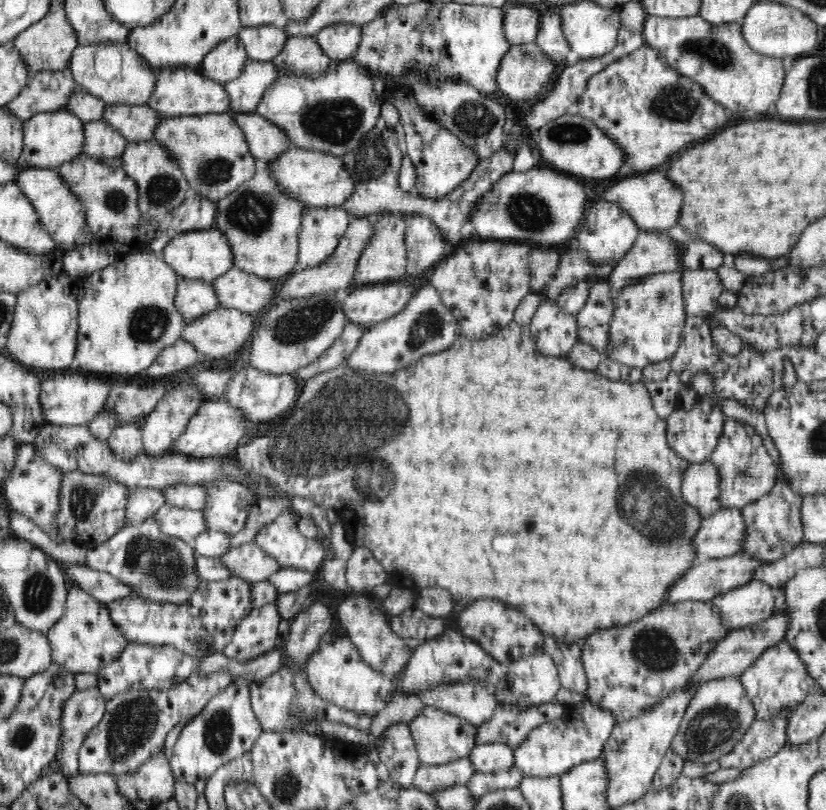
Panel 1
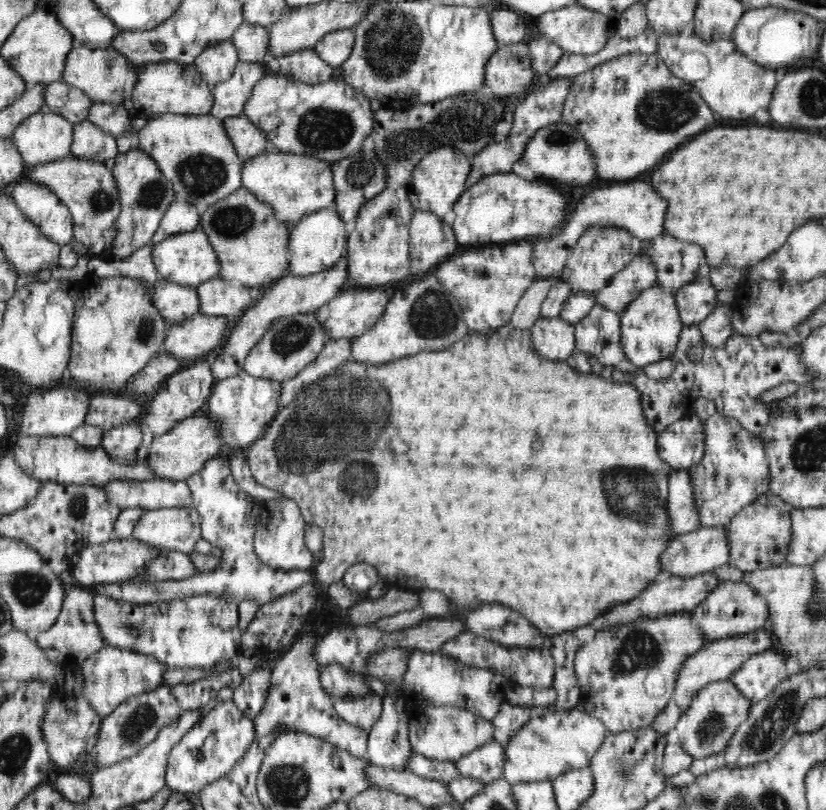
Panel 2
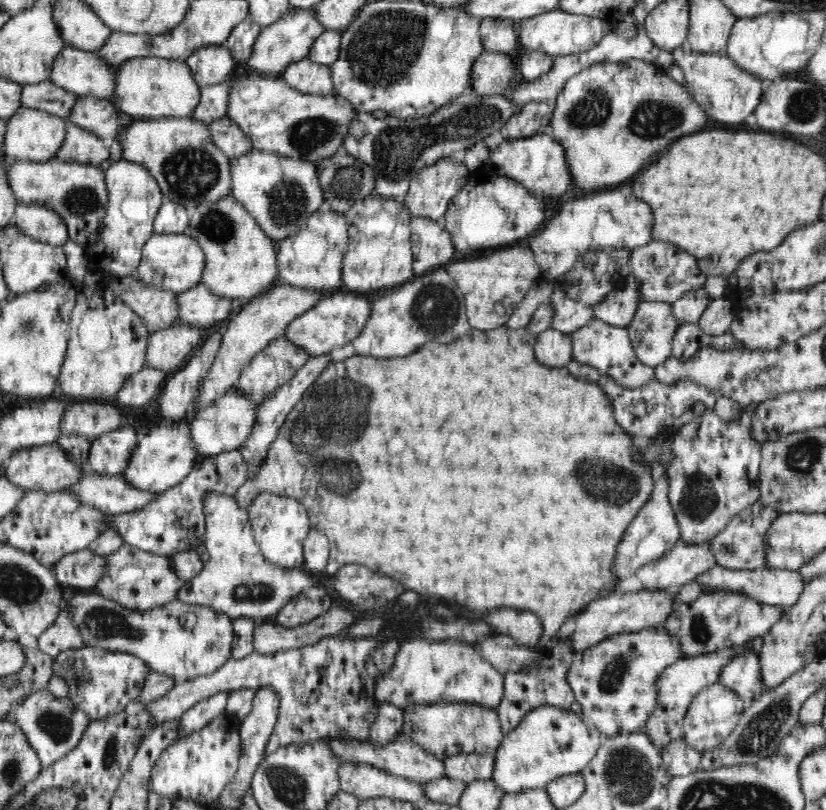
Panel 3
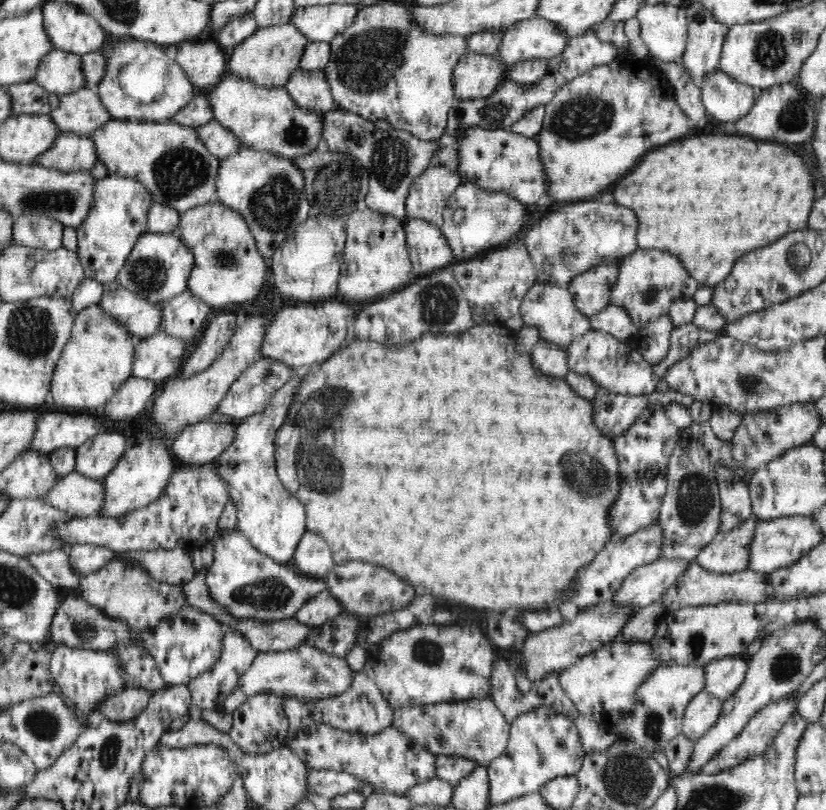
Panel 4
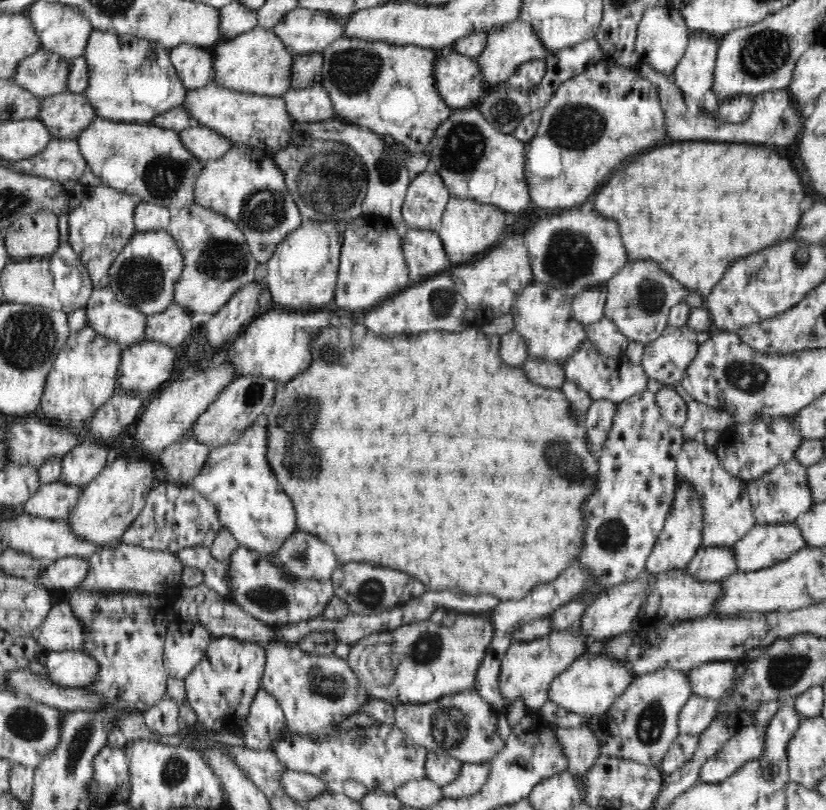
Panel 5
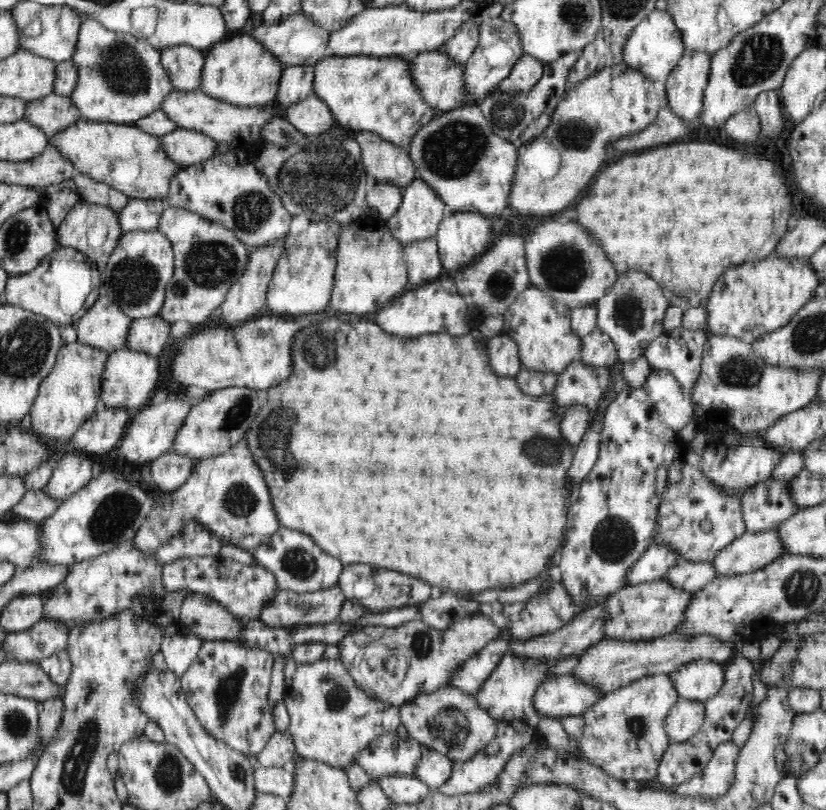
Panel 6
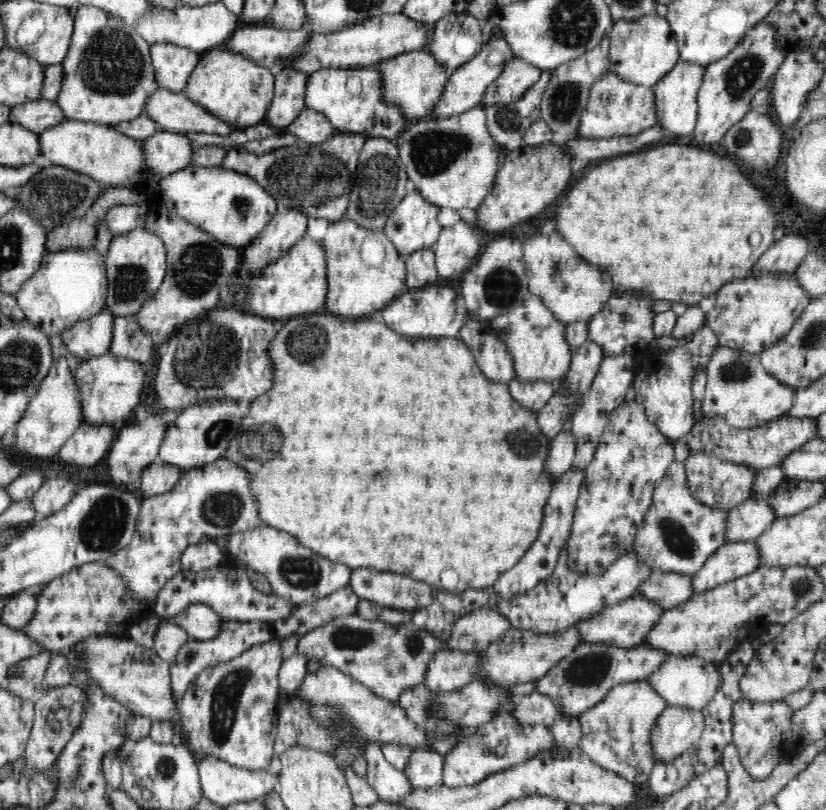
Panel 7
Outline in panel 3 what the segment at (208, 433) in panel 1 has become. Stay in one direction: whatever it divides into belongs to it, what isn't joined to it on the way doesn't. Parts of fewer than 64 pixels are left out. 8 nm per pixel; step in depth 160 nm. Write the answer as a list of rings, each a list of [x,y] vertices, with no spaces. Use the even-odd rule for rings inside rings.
[[[169,422],[164,427],[150,429],[149,433],[137,442],[121,476],[127,486],[158,495],[180,484],[200,460],[201,456],[196,452],[190,435],[189,422]]]

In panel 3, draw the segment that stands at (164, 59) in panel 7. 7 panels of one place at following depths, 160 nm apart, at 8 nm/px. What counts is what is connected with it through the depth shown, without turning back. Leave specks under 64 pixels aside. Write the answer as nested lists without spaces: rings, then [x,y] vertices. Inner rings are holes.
[[[207,45],[194,52],[185,63],[202,88],[230,80],[238,62],[223,45]]]

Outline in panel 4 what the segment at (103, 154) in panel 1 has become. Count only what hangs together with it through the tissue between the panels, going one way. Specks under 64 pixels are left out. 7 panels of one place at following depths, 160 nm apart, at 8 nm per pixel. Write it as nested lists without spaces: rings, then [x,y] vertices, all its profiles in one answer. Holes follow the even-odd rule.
[[[60,133],[54,144],[36,158],[35,163],[53,171],[70,174],[70,172],[92,171],[96,161],[92,138]]]

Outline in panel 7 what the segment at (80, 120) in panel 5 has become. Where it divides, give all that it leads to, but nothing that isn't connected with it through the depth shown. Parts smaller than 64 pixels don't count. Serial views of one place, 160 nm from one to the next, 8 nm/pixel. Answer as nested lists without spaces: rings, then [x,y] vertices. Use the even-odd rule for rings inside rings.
[[[36,100],[11,108],[8,122],[16,123],[35,133],[42,133],[53,125],[66,120],[54,100]]]

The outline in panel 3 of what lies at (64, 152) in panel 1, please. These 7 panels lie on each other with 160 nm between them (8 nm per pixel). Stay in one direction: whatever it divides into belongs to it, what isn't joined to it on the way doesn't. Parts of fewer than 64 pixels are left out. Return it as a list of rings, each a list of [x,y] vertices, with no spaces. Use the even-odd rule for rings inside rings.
[[[21,107],[5,124],[2,153],[9,160],[46,162],[56,156],[66,136],[66,120],[48,112]]]

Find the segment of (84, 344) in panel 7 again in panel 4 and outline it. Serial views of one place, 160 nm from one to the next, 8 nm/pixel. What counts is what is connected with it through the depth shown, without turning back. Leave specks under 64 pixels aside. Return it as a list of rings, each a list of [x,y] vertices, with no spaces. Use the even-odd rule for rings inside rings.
[[[112,281],[103,285],[98,306],[137,341],[157,332],[163,303],[150,303]]]

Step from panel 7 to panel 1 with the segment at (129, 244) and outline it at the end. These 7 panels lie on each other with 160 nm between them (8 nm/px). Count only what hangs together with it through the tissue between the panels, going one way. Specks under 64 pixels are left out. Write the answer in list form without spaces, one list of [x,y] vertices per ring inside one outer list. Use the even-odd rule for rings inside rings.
[[[214,226],[210,229],[199,231],[186,231],[178,234],[161,250],[161,258],[168,263],[168,267],[176,271],[180,279],[192,279],[212,283],[215,278],[222,276],[233,268],[232,251],[225,240],[225,235],[216,230]]]

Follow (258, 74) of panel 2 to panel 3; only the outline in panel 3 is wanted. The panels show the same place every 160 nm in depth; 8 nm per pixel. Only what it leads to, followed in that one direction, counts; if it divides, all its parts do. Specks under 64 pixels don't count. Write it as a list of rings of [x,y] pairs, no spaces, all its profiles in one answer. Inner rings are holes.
[[[234,76],[228,81],[202,87],[200,103],[191,116],[207,125],[212,124],[212,121],[226,118],[229,86],[232,85],[233,79]]]

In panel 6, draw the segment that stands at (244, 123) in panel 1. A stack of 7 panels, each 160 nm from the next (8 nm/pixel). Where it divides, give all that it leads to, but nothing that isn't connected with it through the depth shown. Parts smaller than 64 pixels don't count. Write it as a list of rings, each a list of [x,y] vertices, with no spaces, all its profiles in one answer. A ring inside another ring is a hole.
[[[177,128],[160,138],[166,155],[183,168],[210,160],[216,155],[216,141],[198,131]]]

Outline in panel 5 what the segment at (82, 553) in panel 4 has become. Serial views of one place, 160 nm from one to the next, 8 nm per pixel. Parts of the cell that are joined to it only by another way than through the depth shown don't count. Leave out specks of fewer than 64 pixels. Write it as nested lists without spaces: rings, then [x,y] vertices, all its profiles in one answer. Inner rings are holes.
[[[78,556],[58,558],[44,569],[36,580],[49,591],[72,590],[78,587],[89,574],[87,558]]]

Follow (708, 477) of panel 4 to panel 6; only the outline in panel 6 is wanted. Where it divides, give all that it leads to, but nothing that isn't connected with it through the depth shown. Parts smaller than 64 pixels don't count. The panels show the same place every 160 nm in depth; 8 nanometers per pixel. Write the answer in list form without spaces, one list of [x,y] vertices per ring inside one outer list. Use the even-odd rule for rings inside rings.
[[[652,545],[645,552],[640,560],[636,560],[630,565],[630,570],[626,573],[624,583],[626,587],[635,587],[638,584],[646,584],[656,582],[656,580],[661,579],[669,572],[670,568],[675,568],[676,564],[680,560],[666,545]]]

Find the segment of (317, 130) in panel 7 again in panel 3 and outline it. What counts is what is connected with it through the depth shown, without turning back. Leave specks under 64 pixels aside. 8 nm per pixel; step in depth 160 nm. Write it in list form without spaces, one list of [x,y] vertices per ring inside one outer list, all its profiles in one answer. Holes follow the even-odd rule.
[[[308,58],[288,67],[283,79],[301,95],[323,98],[335,94],[329,66],[312,63]]]

